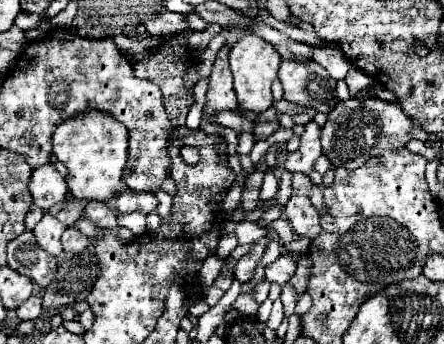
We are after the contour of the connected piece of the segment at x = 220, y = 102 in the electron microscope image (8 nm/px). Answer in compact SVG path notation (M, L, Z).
M222 45L216 55L212 73L210 73L210 87L208 87L208 95L206 95L208 101L206 101L204 117L202 117L206 121L210 121L210 117L214 113L220 113L224 109L232 109L236 113L242 111L240 103L234 95L234 89L232 89L232 71L228 67L228 53L230 53L230 47Z

